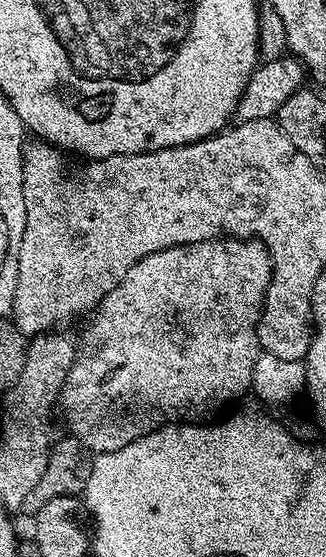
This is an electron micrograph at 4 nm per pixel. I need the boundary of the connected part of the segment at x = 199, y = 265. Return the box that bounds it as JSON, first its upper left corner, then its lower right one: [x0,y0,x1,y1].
[58,239,272,454]

